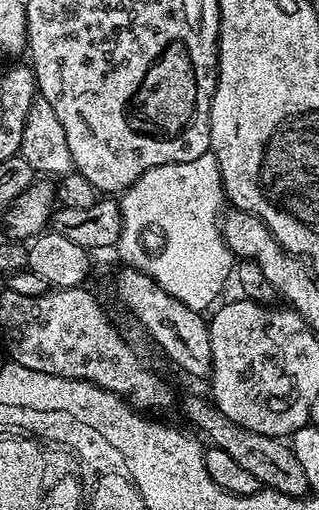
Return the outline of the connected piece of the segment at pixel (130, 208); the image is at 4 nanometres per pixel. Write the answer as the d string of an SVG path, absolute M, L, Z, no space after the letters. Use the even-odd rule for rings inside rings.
M208 151L201 155L201 159L193 159L189 163L153 167L145 171L145 175L141 175L141 179L137 179L134 185L123 190L118 203L121 228L117 252L127 260L124 262L131 267L145 266L151 278L185 307L200 311L207 311L207 308L210 310L220 300L218 297L223 293L223 284L227 280L231 281L233 277L233 254L225 243L221 228L221 210L224 208L222 205L225 205L225 194L215 156ZM154 225L163 232L163 246L160 247L159 254L146 265L147 253L143 250L142 233Z

